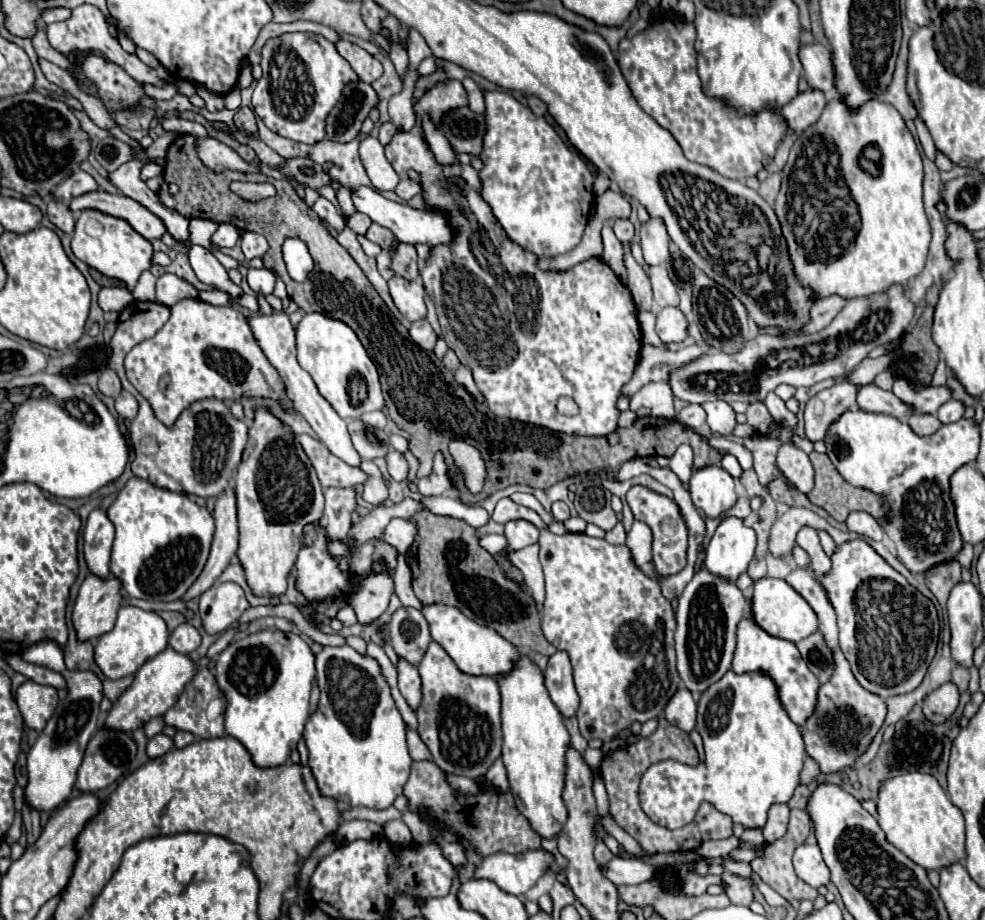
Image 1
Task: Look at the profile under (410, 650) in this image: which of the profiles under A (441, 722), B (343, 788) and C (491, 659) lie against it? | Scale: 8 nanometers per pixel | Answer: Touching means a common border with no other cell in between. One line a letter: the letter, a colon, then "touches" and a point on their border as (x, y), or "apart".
A: touches (425, 652)
B: apart
C: touches (428, 624)

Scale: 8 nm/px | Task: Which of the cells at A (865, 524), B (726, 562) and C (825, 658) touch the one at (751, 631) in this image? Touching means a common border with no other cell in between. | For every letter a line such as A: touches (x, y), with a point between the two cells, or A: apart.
A: apart
B: apart
C: touches (807, 664)

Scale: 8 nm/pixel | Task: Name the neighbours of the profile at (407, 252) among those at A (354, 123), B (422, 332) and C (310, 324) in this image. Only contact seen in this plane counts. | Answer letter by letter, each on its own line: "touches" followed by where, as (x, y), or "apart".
A: apart
B: apart
C: apart

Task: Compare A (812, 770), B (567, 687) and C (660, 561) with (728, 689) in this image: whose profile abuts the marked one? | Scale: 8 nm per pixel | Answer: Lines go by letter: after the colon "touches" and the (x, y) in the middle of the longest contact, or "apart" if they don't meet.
A: touches (801, 770)
B: apart
C: apart

